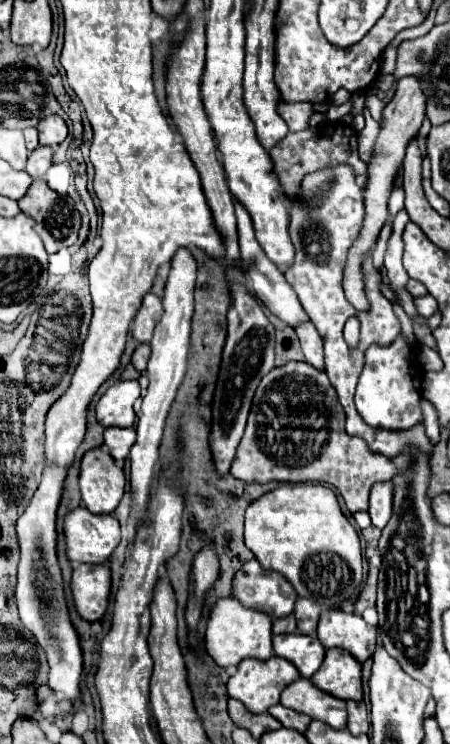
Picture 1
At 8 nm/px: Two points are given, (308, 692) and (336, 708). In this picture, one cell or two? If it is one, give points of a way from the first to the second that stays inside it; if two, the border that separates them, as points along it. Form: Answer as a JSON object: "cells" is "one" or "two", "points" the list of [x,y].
{"cells":"one","points":[[321,705]]}

